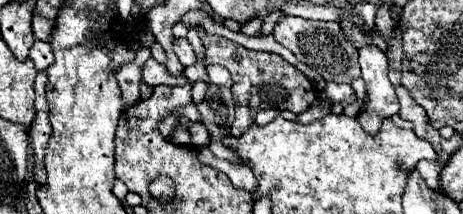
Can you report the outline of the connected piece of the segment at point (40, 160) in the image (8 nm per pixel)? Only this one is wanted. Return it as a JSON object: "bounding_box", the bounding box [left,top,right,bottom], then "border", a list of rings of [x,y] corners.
{"bounding_box":[28,72,50,182],"border":[[[38,72],[36,76],[36,118],[32,120],[32,126],[28,130],[30,136],[30,144],[34,150],[34,180],[36,182],[44,182],[46,176],[46,168],[44,168],[44,156],[46,156],[46,148],[48,148],[48,140],[50,140],[50,120],[48,120],[48,104],[46,104],[46,72]]]}

